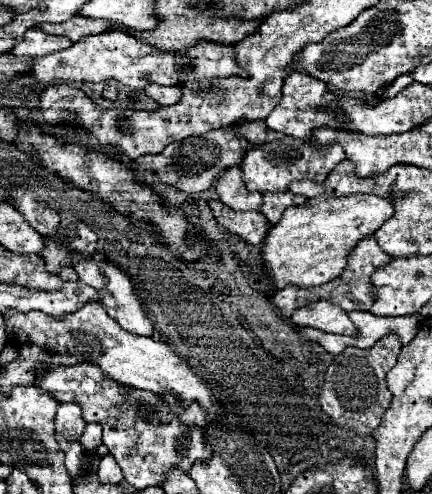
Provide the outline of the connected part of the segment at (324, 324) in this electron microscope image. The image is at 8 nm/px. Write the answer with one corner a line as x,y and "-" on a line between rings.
316,302
310,306
298,308
290,316
290,322
296,326
310,326
310,328
318,328
324,332
356,336
356,328
350,322
350,318
346,316
346,312
328,302

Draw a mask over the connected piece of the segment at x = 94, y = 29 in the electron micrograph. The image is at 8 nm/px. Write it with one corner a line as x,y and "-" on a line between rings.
74,16
66,22
58,22
58,24
50,24
50,22
42,22
36,24
34,28
40,28
46,34
58,34
58,36
66,36
72,42
74,40
82,40
84,36
90,34
100,34
108,30
108,20
92,20
92,18
82,18
82,16

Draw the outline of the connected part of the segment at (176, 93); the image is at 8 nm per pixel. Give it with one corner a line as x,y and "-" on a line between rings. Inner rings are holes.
148,84
144,88
146,96
156,100
160,106
170,106
180,100
180,88
178,86
160,86
160,84

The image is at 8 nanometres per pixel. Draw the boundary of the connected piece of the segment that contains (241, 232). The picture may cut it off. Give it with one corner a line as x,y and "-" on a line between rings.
220,200
208,202
218,224
230,230
232,234
238,234
248,244
260,246
260,240
264,240
264,232
268,232
268,220
262,212
236,212
228,206
224,206

